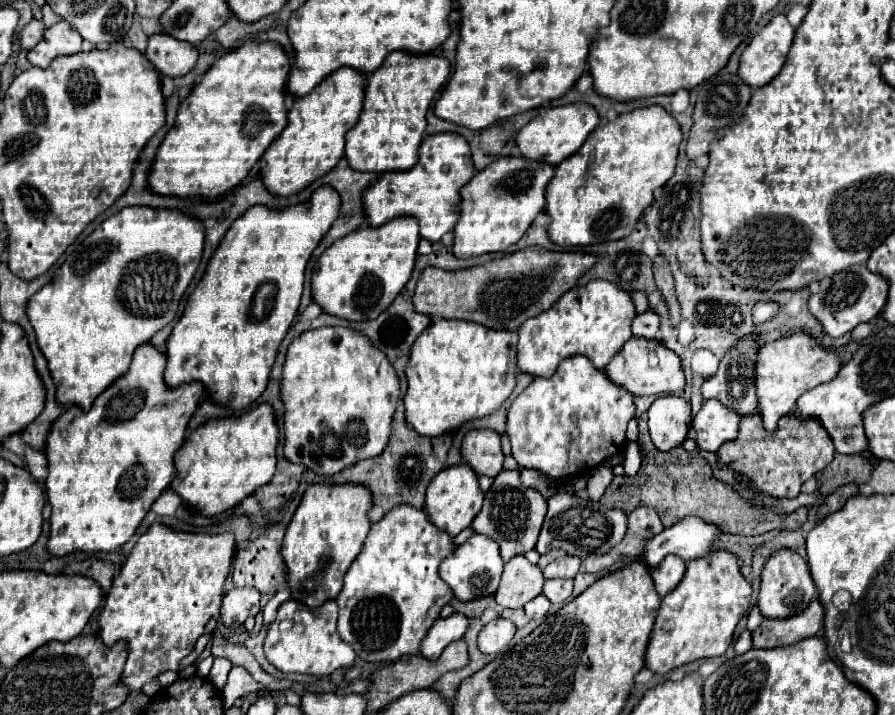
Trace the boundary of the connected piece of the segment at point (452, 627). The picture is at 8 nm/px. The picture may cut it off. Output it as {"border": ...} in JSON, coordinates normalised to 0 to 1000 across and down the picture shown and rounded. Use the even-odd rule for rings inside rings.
{"border":[[[507,857],[498,866],[489,866],[487,874],[478,883],[478,891],[474,894],[474,908],[472,916],[478,922],[489,922],[494,910],[509,894],[514,894],[521,885],[523,877],[523,863]]]}

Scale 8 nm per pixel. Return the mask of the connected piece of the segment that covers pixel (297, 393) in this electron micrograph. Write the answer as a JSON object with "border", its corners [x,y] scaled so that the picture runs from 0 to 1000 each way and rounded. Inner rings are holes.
{"border":[[[358,457],[349,463],[340,463],[333,469],[320,494],[317,522],[315,522],[315,561],[320,566],[320,586],[317,586],[317,636],[322,645],[335,648],[355,664],[373,664],[398,645],[420,639],[429,631],[436,603],[438,586],[442,578],[442,566],[447,558],[447,527],[436,502],[418,485],[418,480],[404,466],[393,457]],[[371,606],[378,611],[378,628],[369,639],[360,631],[362,608]]]}

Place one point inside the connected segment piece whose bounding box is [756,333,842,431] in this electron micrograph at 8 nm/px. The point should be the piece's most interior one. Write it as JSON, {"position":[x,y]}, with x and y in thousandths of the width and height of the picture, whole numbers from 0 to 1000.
{"position":[879,513]}

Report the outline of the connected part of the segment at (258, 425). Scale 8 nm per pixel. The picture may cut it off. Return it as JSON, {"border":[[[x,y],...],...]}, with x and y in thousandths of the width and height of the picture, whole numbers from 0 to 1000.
{"border":[[[291,564],[266,583],[235,586],[217,600],[199,628],[197,667],[192,684],[206,703],[221,712],[226,720],[244,720],[266,706],[288,681],[299,676],[308,659],[308,622],[313,600],[302,564]]]}

